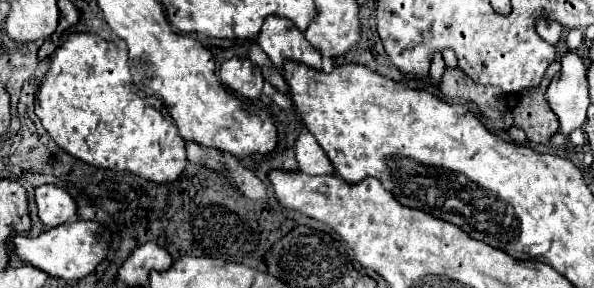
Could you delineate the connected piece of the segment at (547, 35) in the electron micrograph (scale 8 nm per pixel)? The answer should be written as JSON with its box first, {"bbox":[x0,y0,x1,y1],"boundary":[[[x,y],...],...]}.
{"bbox":[535,19,563,45],"boundary":[[[537,19],[535,21],[535,31],[541,39],[545,39],[547,43],[555,45],[559,41],[559,35],[563,31],[563,27],[557,21],[547,21],[547,19]]]}

